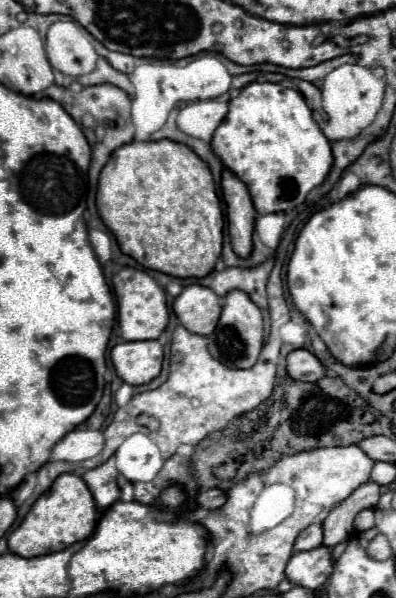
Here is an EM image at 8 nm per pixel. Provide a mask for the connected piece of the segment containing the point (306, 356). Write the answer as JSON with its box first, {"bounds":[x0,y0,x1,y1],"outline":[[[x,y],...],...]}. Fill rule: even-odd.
{"bounds":[286,348,324,382],"outline":[[[300,348],[300,350],[292,350],[286,356],[286,372],[294,380],[316,382],[324,376],[324,366],[312,352]]]}

